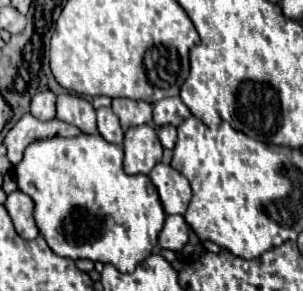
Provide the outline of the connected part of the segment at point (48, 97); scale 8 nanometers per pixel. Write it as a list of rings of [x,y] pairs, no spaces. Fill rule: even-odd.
[[[51,91],[37,93],[31,101],[31,115],[41,121],[53,119],[55,117],[55,93]]]

